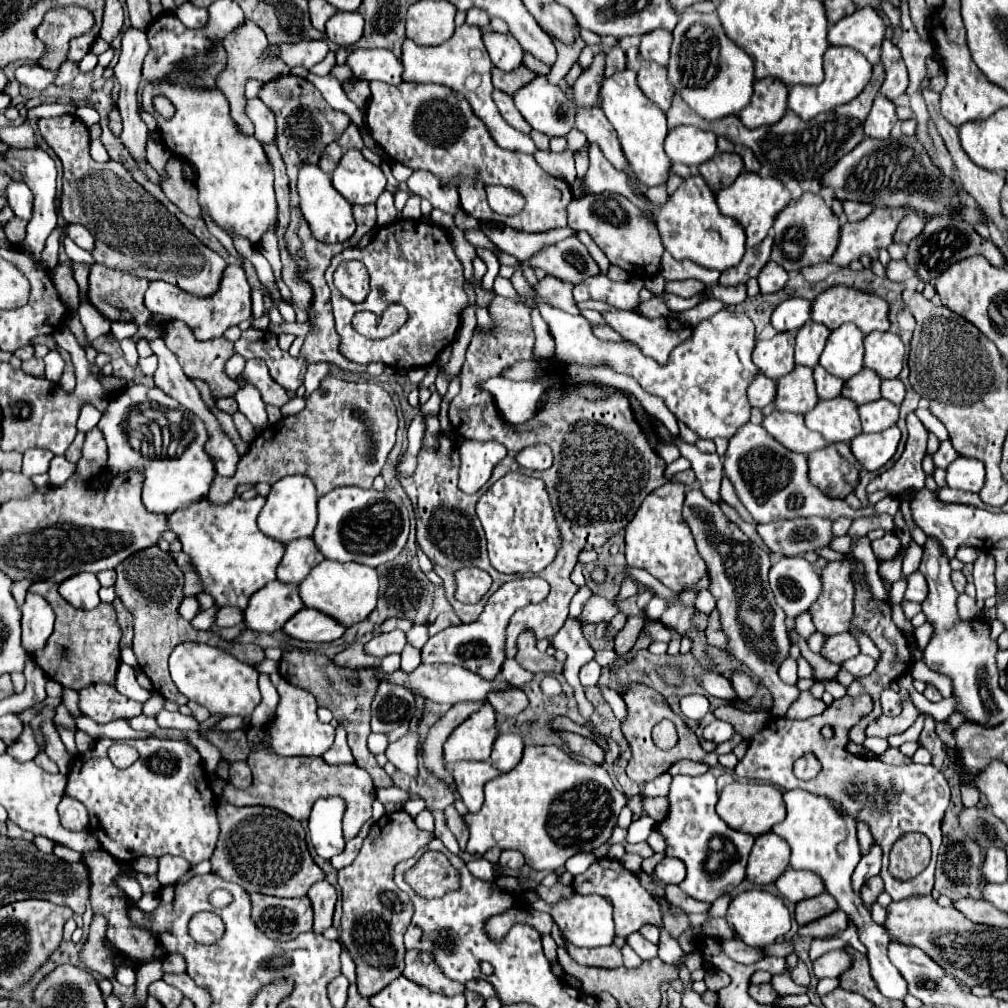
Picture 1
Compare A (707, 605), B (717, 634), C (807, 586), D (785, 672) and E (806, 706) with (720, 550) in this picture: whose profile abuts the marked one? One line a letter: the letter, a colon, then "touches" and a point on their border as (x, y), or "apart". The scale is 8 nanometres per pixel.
A: touches (714, 599)
B: touches (723, 629)
C: touches (773, 593)
D: touches (780, 677)
E: touches (790, 704)

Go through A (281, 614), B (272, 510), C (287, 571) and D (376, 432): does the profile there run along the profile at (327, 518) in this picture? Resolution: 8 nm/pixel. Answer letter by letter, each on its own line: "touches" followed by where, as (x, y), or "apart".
A: apart
B: touches (317, 516)
C: touches (318, 547)
D: touches (346, 485)

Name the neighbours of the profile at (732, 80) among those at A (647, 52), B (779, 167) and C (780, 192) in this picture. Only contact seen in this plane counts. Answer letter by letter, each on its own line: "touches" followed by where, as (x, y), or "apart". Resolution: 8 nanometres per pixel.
A: touches (669, 48)
B: touches (698, 114)
C: apart

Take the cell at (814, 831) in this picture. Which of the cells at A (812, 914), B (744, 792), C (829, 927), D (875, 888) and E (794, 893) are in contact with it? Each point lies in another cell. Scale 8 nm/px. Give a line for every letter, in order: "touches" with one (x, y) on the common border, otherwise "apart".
A: touches (833, 897)
B: touches (785, 812)
C: touches (844, 913)
D: touches (863, 901)
E: touches (811, 871)

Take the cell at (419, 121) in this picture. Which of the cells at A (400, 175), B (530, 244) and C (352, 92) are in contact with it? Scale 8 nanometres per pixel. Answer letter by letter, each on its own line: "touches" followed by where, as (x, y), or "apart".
A: touches (403, 164)
B: touches (521, 229)
C: touches (369, 95)

